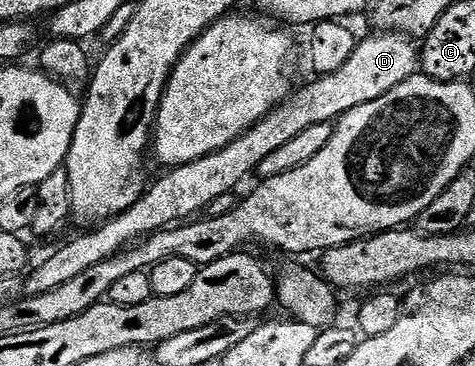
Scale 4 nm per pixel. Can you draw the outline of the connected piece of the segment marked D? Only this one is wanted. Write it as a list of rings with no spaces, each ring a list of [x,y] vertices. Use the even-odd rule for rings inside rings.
[[[380,31],[374,33],[374,36],[364,40],[359,40],[353,55],[338,69],[332,73],[317,76],[317,81],[291,94],[288,100],[281,105],[276,106],[271,112],[267,113],[253,129],[247,129],[246,132],[231,141],[226,147],[206,155],[202,159],[194,159],[185,165],[178,165],[167,170],[168,173],[161,181],[156,181],[147,186],[146,192],[136,200],[126,212],[120,213],[114,218],[109,218],[94,231],[90,231],[70,243],[62,246],[54,252],[28,279],[21,282],[21,294],[25,297],[30,295],[45,294],[46,291],[53,290],[54,287],[61,286],[62,283],[68,283],[70,279],[82,274],[89,267],[104,262],[112,258],[120,250],[127,248],[130,244],[141,240],[151,233],[164,228],[169,228],[179,221],[186,221],[195,215],[201,214],[207,210],[212,200],[218,199],[220,195],[239,190],[240,180],[248,177],[251,173],[255,174],[260,168],[262,159],[270,155],[270,151],[278,151],[282,143],[290,143],[294,135],[306,131],[306,127],[317,125],[318,123],[333,122],[342,117],[354,107],[362,106],[364,103],[373,102],[374,99],[381,98],[387,91],[393,90],[398,83],[415,76],[419,70],[419,48],[407,34],[398,31]]]

